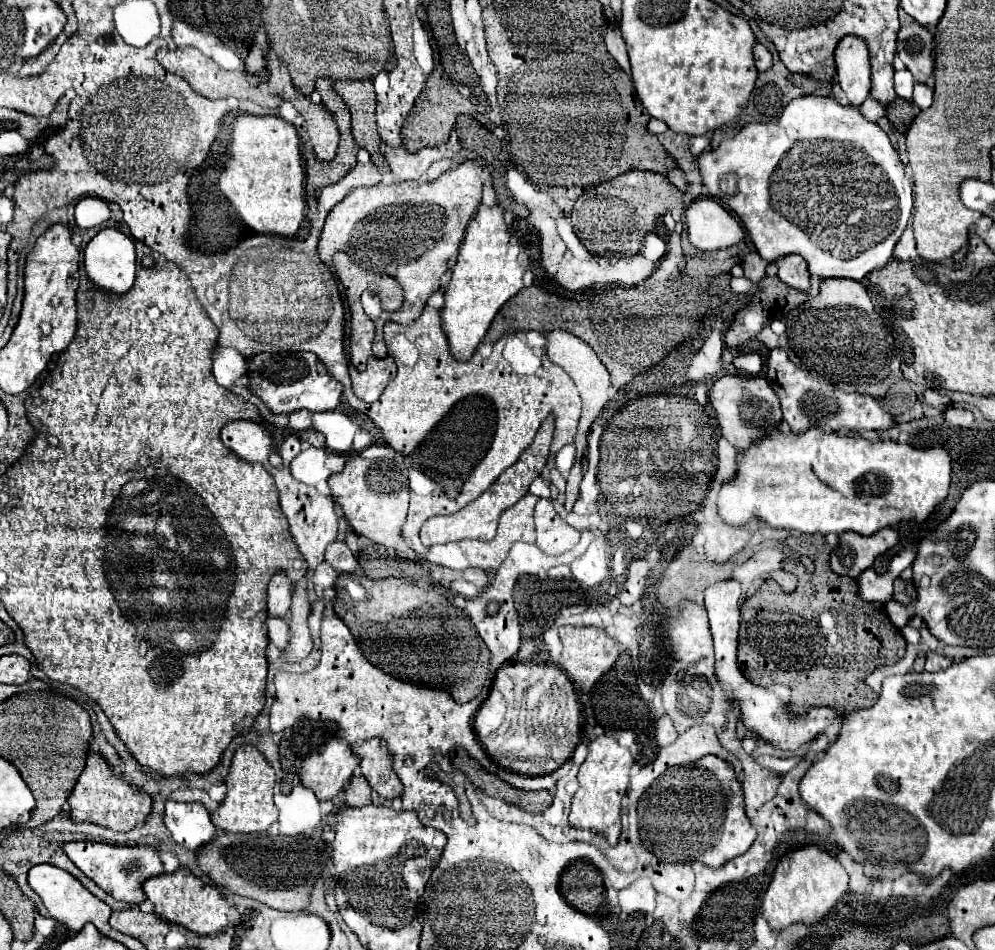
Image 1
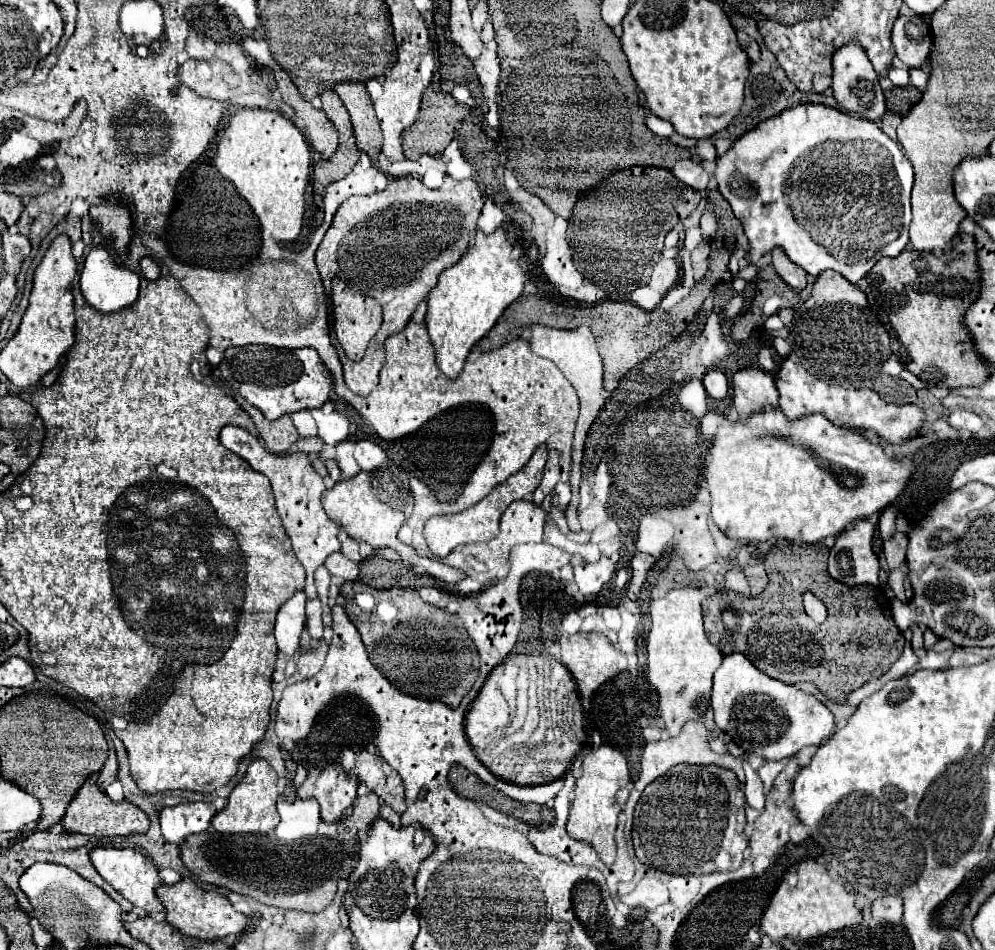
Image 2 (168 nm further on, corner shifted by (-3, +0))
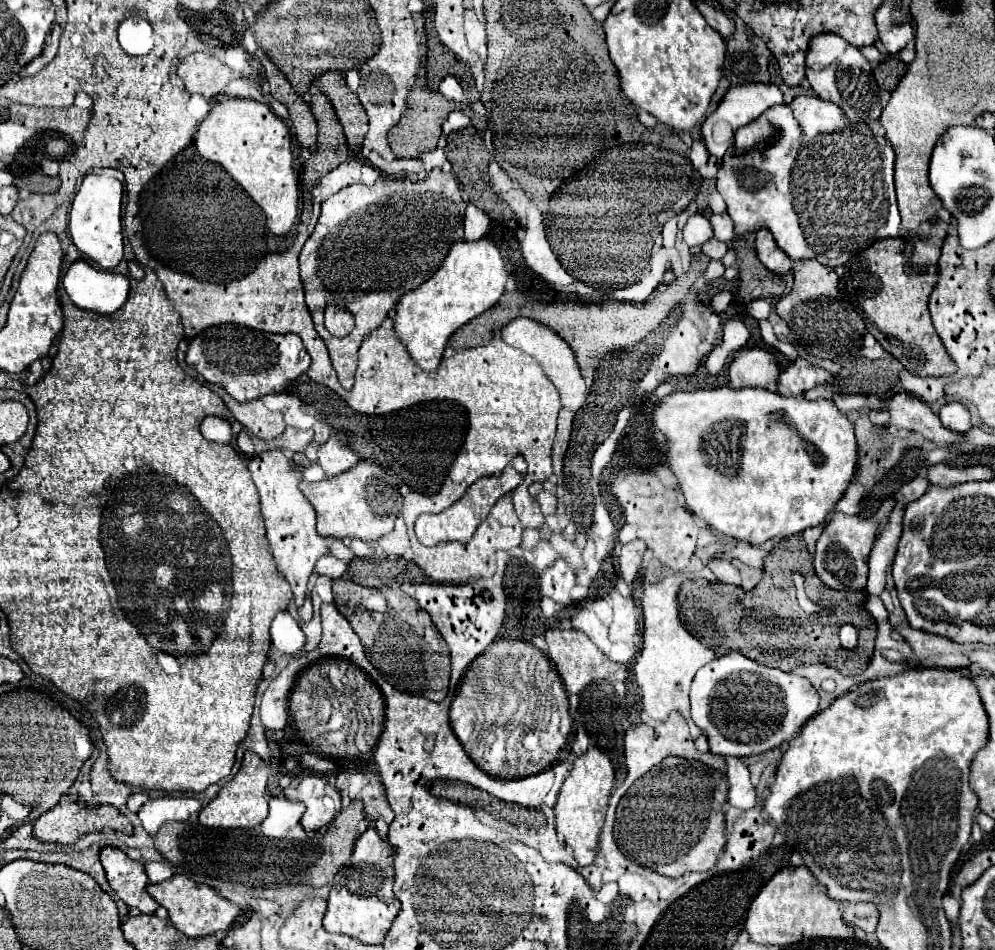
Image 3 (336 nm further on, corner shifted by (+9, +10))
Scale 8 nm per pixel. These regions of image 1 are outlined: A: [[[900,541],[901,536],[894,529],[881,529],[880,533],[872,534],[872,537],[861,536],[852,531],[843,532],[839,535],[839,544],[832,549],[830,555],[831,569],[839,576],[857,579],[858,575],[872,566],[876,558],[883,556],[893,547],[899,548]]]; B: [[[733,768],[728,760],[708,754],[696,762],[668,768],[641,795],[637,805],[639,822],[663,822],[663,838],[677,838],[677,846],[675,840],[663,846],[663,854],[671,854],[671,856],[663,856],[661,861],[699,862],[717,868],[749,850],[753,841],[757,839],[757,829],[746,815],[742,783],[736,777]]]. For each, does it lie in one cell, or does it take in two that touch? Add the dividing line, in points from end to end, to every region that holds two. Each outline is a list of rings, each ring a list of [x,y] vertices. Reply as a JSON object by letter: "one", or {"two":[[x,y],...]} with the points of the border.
{"A":"one","B":"one"}

